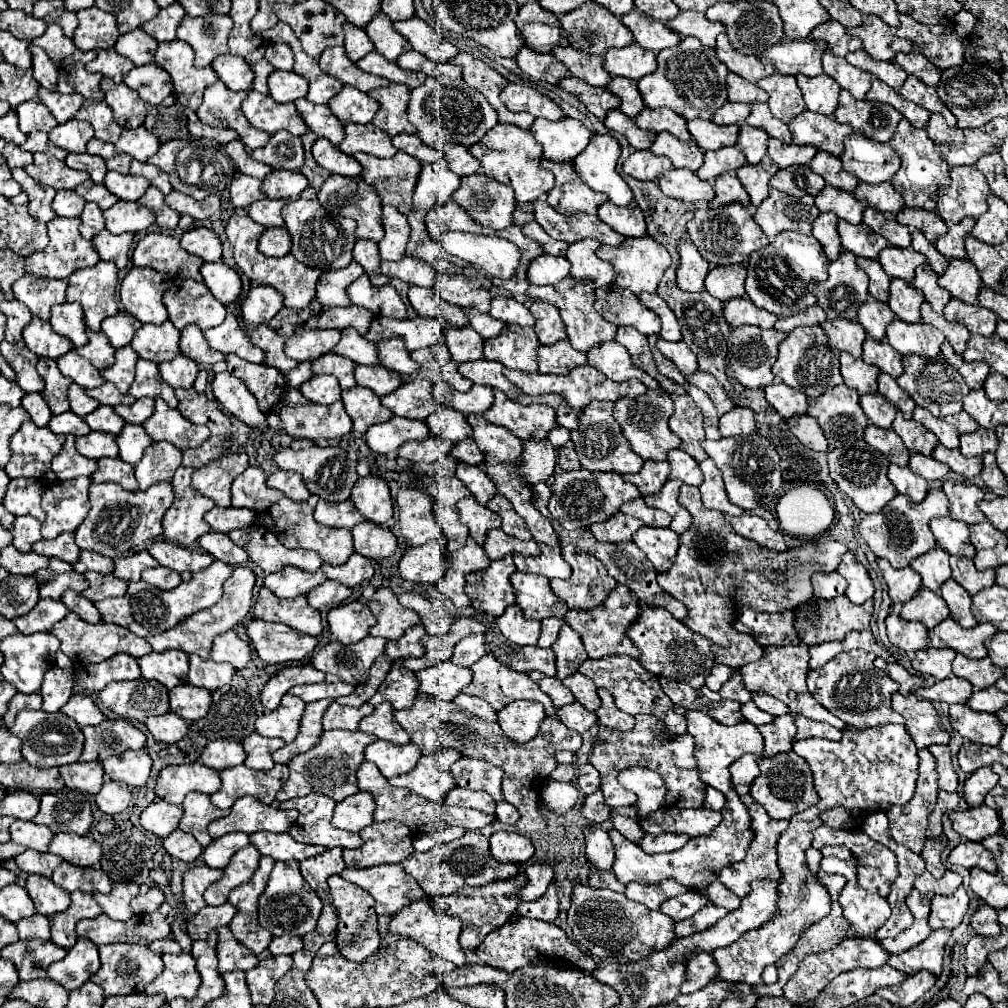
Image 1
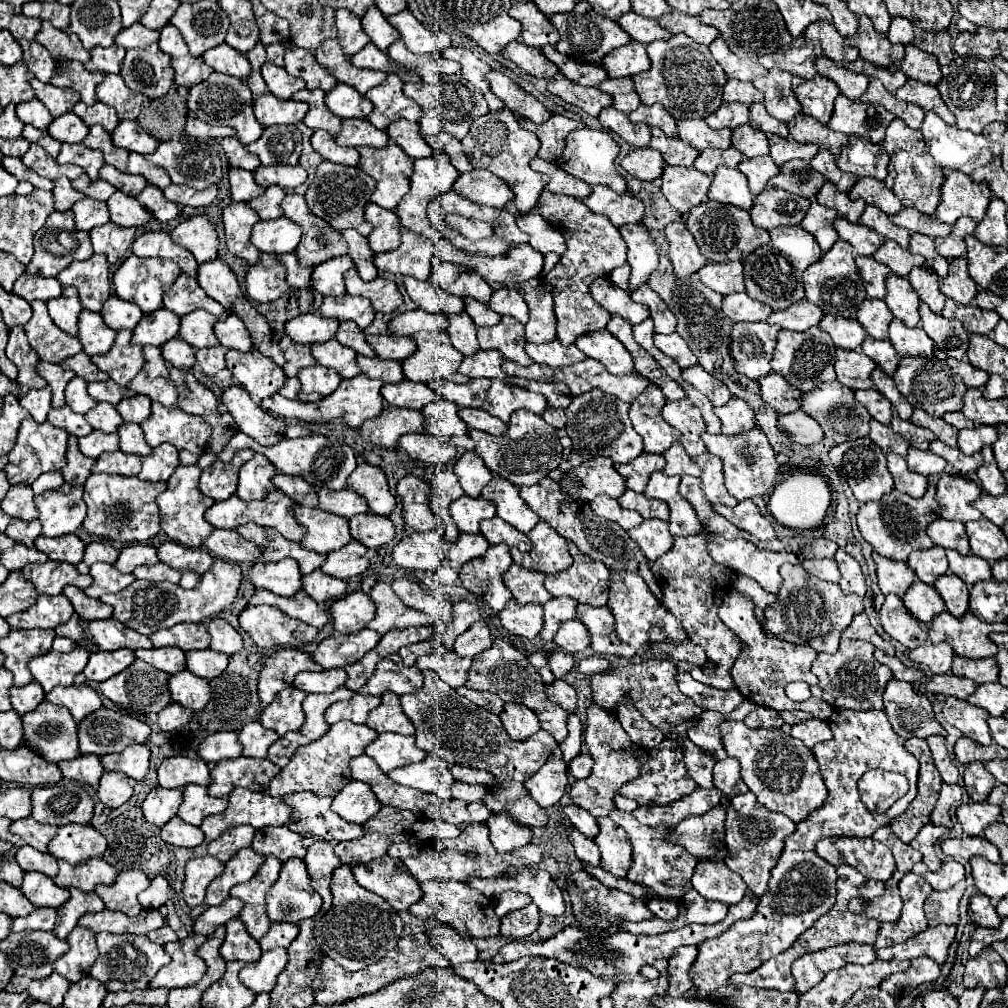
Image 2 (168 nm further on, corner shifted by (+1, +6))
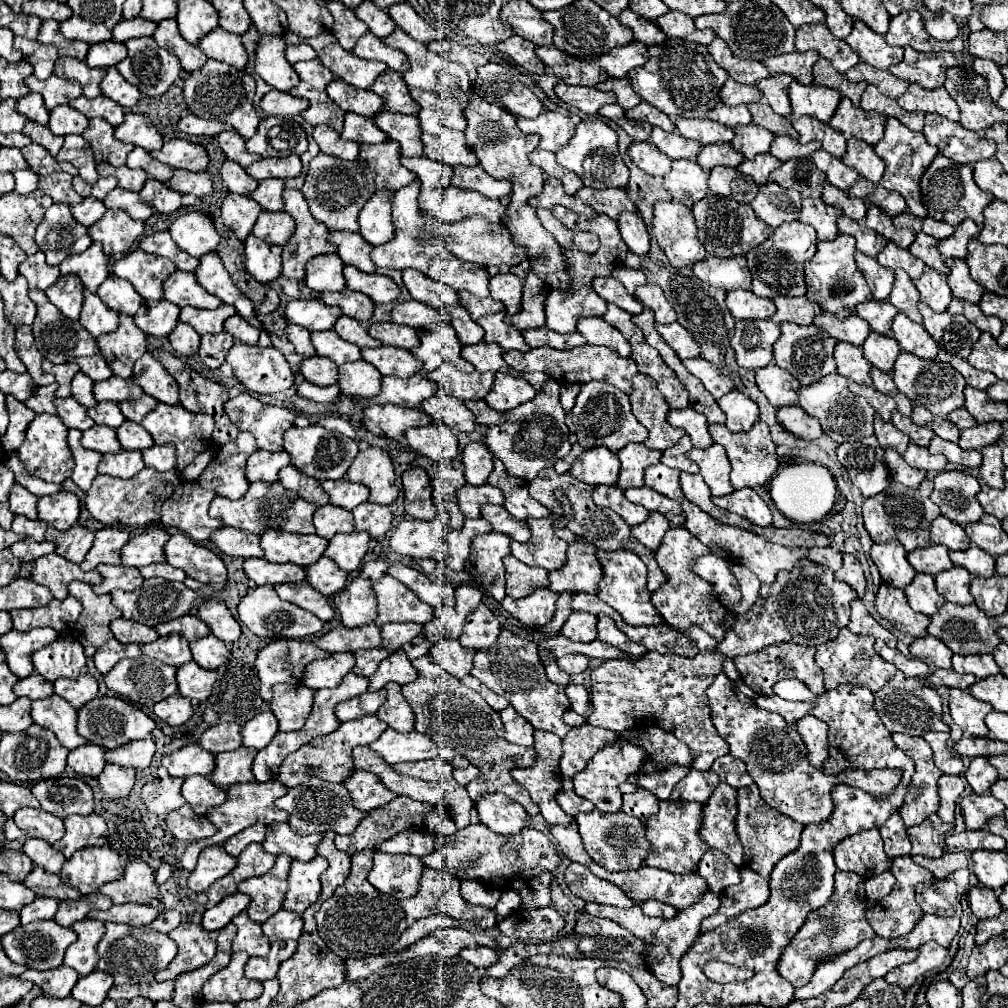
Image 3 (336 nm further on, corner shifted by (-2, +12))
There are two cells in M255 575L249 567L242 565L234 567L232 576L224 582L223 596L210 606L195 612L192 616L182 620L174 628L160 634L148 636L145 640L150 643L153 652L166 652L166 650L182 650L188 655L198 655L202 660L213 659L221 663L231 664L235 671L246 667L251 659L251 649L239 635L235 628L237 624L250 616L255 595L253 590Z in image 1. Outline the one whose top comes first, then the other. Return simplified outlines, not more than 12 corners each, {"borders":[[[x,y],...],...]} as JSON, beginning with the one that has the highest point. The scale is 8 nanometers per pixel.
{"borders":[[[234,567],[223,596],[148,636],[153,652],[210,659],[215,636],[250,616],[255,575]],[[233,629],[215,636],[210,659],[246,667],[252,649]]]}

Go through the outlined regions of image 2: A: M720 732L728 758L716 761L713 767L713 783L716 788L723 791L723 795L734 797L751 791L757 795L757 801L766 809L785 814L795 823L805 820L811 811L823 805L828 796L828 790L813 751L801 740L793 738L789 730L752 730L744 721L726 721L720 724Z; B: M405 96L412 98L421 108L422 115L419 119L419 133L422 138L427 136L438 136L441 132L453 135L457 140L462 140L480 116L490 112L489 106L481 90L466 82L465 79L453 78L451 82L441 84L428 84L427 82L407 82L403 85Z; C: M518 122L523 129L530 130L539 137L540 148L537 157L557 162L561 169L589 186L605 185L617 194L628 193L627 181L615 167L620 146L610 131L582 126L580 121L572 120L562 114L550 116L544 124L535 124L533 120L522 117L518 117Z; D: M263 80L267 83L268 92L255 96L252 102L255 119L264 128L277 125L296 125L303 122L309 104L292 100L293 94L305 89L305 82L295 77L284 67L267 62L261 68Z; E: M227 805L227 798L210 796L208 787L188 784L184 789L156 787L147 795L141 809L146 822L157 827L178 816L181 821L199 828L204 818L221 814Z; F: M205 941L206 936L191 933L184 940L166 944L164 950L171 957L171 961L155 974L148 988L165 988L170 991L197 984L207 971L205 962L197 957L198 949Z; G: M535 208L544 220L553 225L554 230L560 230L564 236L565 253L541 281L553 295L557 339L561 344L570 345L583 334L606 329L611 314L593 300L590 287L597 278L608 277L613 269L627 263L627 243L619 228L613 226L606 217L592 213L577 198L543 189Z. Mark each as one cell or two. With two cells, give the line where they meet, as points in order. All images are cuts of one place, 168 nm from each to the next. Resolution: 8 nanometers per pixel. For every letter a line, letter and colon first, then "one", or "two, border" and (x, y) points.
A: two, border (728, 757), (732, 756), (738, 761), (741, 778), (749, 791)
B: one
C: two, border (581, 125), (571, 131), (566, 137), (564, 149), (557, 162)
D: two, border (268, 91), (280, 99), (291, 99)
E: two, border (182, 789), (182, 802), (176, 811), (176, 815)
F: one
G: one

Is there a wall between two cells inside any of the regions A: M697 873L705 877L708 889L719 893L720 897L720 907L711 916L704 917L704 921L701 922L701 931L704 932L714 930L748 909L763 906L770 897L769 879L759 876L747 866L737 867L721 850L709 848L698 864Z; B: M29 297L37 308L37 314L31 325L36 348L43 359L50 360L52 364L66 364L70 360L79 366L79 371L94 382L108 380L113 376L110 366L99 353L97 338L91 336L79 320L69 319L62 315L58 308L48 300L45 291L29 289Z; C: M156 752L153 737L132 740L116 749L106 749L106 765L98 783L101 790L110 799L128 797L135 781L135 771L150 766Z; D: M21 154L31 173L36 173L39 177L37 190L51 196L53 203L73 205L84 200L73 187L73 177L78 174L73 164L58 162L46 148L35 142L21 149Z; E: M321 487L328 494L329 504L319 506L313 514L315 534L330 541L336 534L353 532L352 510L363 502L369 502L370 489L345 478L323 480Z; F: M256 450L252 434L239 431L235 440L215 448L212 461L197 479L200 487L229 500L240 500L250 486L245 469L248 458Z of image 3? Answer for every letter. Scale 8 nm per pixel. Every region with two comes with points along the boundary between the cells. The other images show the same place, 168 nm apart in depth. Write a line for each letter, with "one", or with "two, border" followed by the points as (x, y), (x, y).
A: two, border (740, 868), (738, 870), (739, 881), (728, 885), (719, 893)
B: two, border (98, 353), (84, 356), (70, 359)
C: two, border (106, 763), (130, 766), (135, 770)
D: two, border (39, 177), (54, 170), (66, 171), (72, 177)
E: two, border (329, 503), (340, 505), (351, 511)
F: one

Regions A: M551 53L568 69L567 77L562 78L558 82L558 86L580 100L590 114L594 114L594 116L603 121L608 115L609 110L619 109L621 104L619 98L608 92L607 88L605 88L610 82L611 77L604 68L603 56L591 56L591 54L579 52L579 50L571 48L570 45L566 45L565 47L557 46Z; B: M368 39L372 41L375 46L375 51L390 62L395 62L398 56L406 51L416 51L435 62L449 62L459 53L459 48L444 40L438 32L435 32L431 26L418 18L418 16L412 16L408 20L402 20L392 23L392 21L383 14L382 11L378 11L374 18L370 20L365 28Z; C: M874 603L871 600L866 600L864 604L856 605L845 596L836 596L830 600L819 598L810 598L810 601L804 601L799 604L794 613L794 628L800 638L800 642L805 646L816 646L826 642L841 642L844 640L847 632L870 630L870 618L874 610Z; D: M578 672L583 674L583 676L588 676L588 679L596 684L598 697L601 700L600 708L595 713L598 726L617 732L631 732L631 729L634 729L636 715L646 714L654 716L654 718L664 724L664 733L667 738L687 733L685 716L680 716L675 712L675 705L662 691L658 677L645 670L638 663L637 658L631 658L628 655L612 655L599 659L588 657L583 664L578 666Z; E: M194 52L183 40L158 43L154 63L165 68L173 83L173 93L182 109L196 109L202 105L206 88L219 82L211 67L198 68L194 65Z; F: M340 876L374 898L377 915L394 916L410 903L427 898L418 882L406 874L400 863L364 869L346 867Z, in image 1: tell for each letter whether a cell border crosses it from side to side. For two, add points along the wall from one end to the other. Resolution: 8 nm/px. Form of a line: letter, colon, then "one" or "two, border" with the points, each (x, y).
A: two, border (568, 74), (578, 77), (590, 85), (604, 87)
B: two, border (393, 23), (393, 27), (409, 43), (411, 50)
C: one
D: two, border (597, 688), (604, 687), (611, 694), (613, 703), (621, 711), (630, 713), (634, 717)
E: one
F: one

